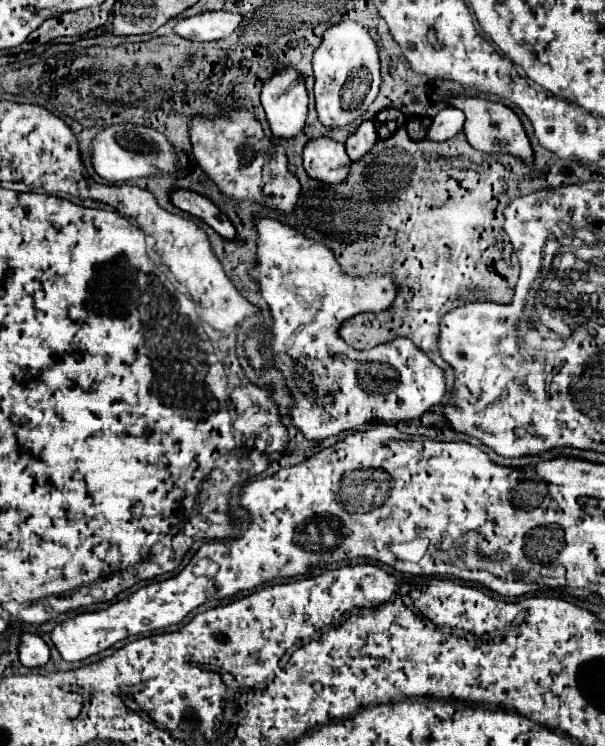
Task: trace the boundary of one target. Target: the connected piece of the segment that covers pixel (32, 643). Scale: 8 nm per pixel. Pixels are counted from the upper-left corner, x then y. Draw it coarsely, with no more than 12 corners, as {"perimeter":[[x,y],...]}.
{"perimeter":[[23,634],[19,660],[27,668],[49,662],[49,646]]}

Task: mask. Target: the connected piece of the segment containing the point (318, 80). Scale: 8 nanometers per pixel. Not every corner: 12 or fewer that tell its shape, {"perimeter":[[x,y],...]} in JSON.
{"perimeter":[[339,22],[313,54],[315,108],[345,128],[377,98],[373,38]]}

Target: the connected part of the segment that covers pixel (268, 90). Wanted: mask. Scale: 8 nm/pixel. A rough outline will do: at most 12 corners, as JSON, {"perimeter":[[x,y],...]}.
{"perimeter":[[285,68],[263,84],[273,136],[295,138],[307,120],[303,76]]}

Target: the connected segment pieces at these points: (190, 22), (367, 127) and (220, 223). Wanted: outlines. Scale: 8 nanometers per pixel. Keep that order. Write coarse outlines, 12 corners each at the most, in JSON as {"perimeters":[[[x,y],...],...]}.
{"perimeters":[[[225,10],[179,20],[173,32],[211,42],[231,36],[243,22]],[[371,120],[363,122],[345,142],[353,162],[363,158],[377,142]],[[189,190],[171,194],[179,210],[201,218],[223,238],[233,240],[231,220],[205,196]]]}

